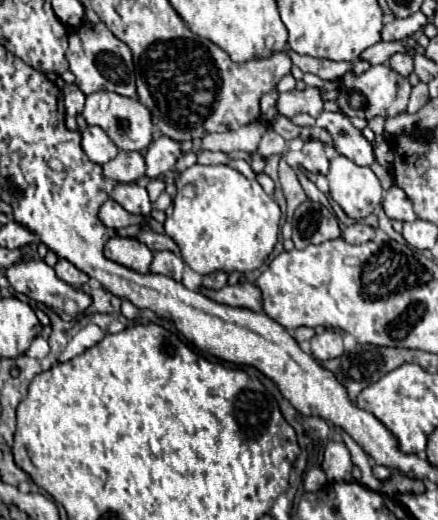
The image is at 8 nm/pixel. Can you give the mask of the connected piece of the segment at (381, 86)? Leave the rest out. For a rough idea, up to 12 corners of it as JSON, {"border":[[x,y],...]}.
{"border":[[384,64],[344,74],[338,104],[370,120],[406,112],[410,88]]}

